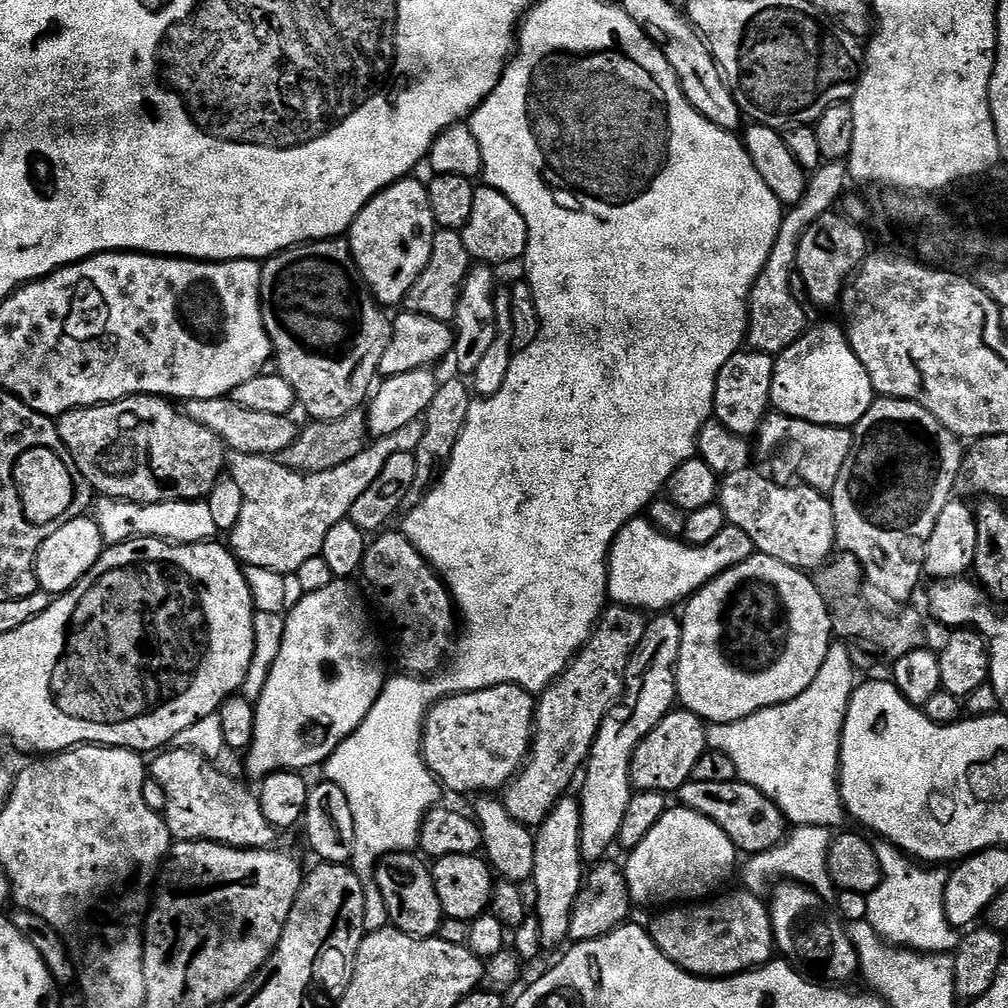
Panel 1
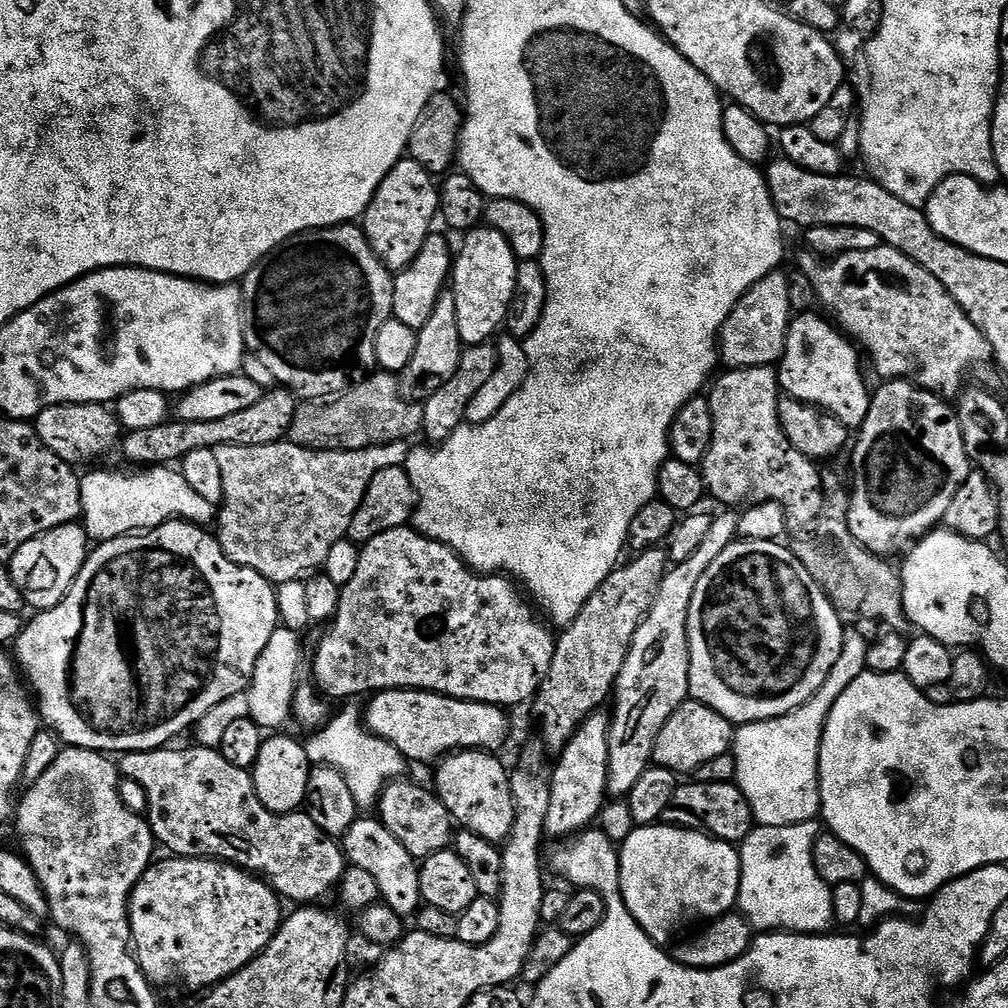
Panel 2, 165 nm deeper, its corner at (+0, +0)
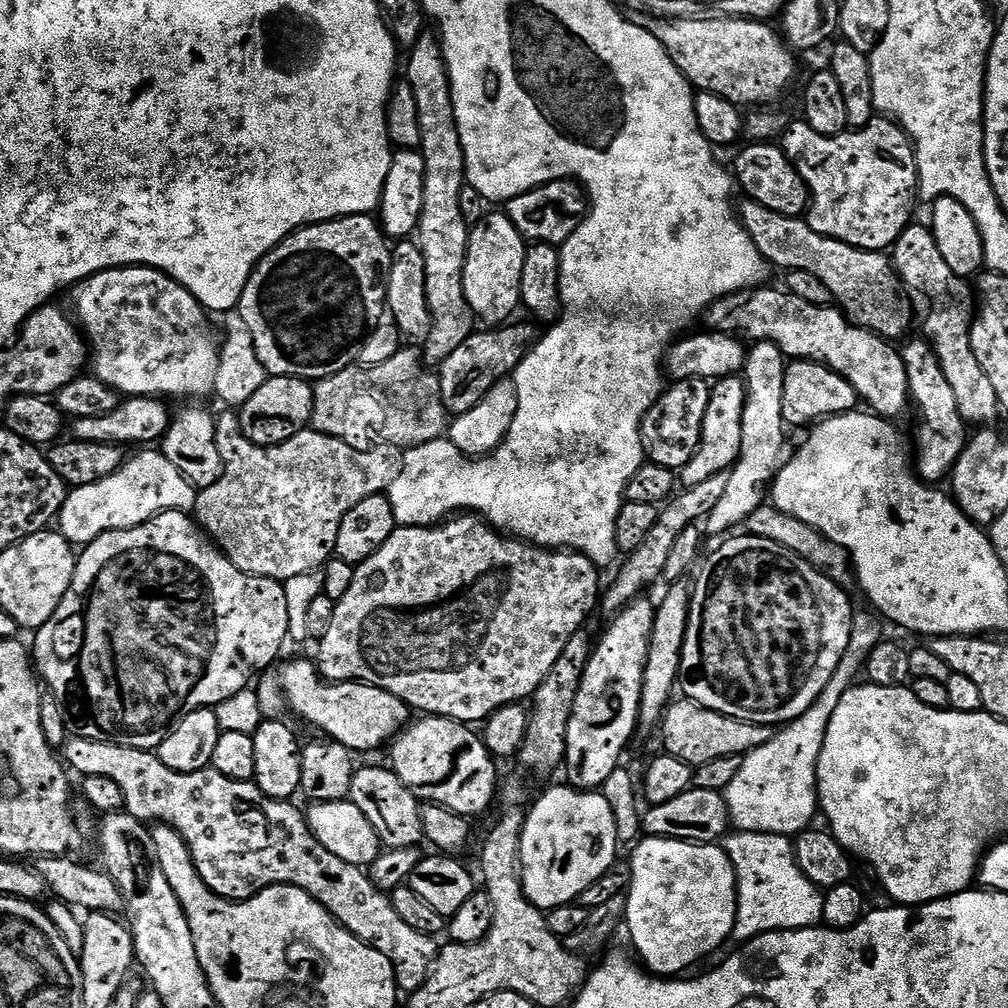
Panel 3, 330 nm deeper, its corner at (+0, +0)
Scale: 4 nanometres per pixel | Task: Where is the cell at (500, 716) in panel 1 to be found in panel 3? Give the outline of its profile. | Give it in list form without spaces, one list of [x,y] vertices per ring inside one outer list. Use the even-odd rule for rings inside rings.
[[[292,660],[278,679],[284,691],[284,703],[308,724],[313,724],[329,741],[340,744],[353,754],[372,752],[396,739],[410,723],[410,709],[402,698],[394,698],[386,690],[372,684],[329,682],[320,674],[319,667],[308,660]]]

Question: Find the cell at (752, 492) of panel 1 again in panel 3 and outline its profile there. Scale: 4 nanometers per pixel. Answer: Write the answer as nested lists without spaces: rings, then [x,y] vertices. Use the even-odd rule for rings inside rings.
[[[739,375],[726,376],[711,385],[710,406],[706,406],[706,418],[702,422],[700,445],[694,458],[682,470],[682,484],[685,489],[706,482],[706,478],[727,473],[740,458],[742,446],[742,410],[746,406],[748,387]]]

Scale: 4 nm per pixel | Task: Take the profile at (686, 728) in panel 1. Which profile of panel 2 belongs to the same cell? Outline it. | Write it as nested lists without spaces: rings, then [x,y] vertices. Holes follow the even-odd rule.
[[[689,698],[682,706],[678,706],[678,710],[674,710],[674,714],[670,714],[666,726],[662,726],[662,734],[658,734],[654,742],[652,764],[677,774],[683,774],[683,772],[695,774],[698,766],[703,766],[722,754],[732,752],[733,748],[732,721],[722,718],[718,710],[710,710],[710,706]]]

